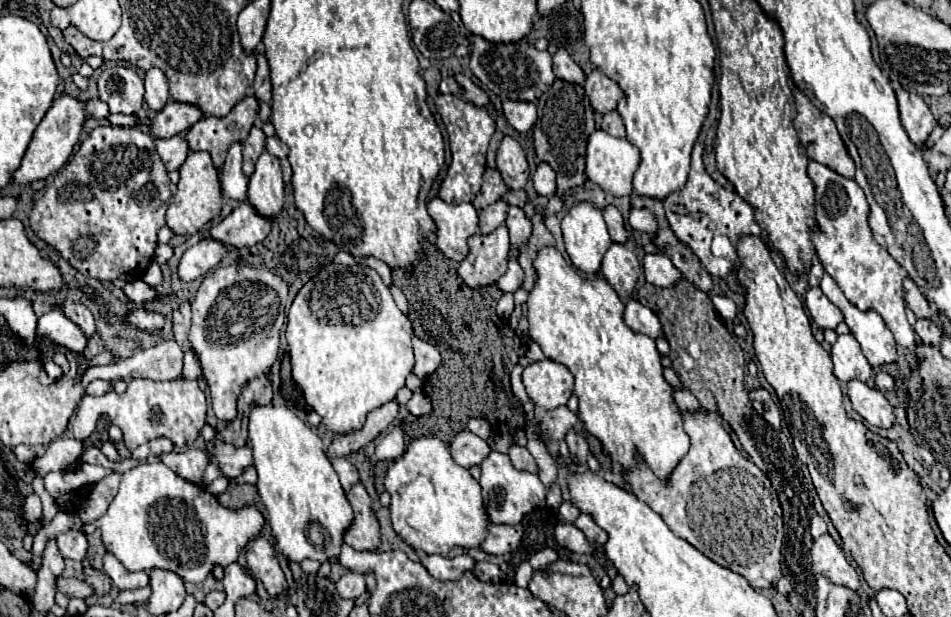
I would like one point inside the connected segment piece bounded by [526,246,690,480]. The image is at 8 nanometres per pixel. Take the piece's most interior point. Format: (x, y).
(625, 402)

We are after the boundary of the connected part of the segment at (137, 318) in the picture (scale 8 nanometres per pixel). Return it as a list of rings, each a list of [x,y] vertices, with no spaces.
[[[134,310],[126,320],[142,330],[148,330],[148,332],[158,332],[164,324],[164,318],[160,314],[150,314],[144,310]]]

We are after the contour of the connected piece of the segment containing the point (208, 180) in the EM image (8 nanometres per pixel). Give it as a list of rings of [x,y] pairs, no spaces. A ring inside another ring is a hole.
[[[190,152],[186,162],[180,168],[180,182],[178,192],[170,200],[166,210],[166,226],[176,234],[192,234],[198,232],[204,224],[220,216],[222,208],[222,192],[218,182],[218,172],[210,160],[208,152]]]

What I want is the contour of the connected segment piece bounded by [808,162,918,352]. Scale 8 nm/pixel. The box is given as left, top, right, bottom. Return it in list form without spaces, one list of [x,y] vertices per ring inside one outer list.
[[[820,162],[808,164],[808,176],[812,178],[816,188],[814,212],[816,212],[816,224],[818,224],[818,228],[812,230],[810,236],[824,270],[836,280],[844,296],[858,310],[862,312],[874,310],[876,314],[880,314],[888,330],[892,332],[894,340],[900,346],[914,352],[918,340],[914,338],[914,328],[908,324],[904,314],[906,302],[904,302],[904,288],[902,288],[902,282],[904,278],[908,278],[908,272],[888,254],[884,246],[880,246],[874,240],[868,224],[870,206],[866,202],[862,188],[854,180],[848,180],[836,174],[834,170],[830,170]]]

